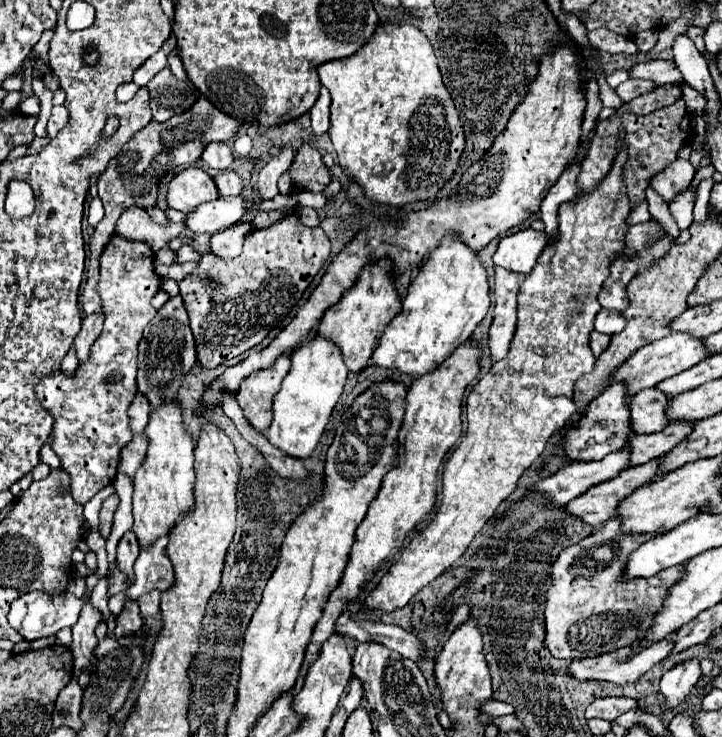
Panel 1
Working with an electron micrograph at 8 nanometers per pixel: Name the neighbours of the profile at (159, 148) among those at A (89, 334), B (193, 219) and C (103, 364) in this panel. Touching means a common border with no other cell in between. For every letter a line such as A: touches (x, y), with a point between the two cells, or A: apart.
A: touches (93, 313)
B: apart
C: touches (99, 273)

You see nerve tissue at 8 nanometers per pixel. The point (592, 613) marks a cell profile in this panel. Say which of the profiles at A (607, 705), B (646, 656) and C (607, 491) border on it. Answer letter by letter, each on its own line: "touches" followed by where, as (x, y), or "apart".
A: apart
B: touches (602, 654)
C: touches (605, 523)

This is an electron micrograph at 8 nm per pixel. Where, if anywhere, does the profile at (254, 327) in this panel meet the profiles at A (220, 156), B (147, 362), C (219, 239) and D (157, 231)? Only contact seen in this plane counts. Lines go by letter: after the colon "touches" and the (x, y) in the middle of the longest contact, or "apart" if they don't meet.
A: apart
B: touches (189, 326)
C: touches (231, 258)
D: apart

